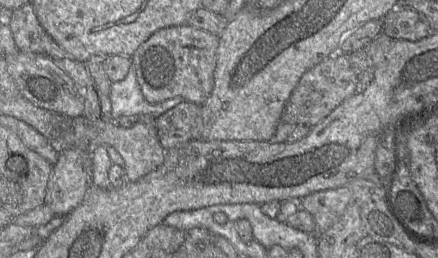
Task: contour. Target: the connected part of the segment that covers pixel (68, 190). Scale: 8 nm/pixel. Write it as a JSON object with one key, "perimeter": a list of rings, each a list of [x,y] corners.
{"perimeter":[[[66,149],[59,152],[58,158],[52,167],[47,183],[44,205],[48,206],[55,216],[65,216],[74,209],[83,199],[90,184],[90,152],[81,149]]]}

